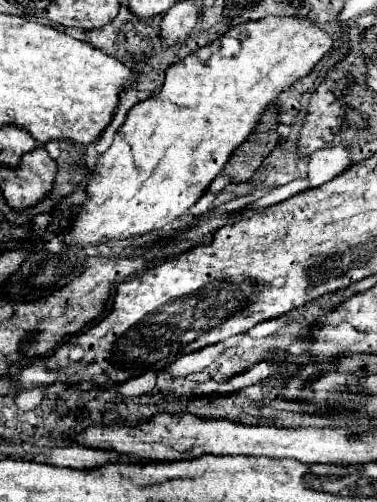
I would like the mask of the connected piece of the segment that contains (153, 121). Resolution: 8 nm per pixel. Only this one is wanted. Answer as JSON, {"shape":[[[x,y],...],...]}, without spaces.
{"shape":[[[275,16],[275,18],[261,18],[257,22],[243,22],[243,24],[237,24],[233,26],[229,32],[225,32],[221,38],[217,38],[217,42],[211,42],[209,46],[203,46],[201,50],[195,50],[191,54],[187,54],[183,60],[179,60],[177,64],[171,64],[167,70],[165,70],[165,82],[163,82],[163,88],[159,94],[135,104],[129,112],[127,112],[127,118],[123,122],[123,126],[117,130],[115,134],[115,140],[113,144],[109,146],[109,150],[99,158],[97,162],[97,168],[87,184],[87,202],[83,204],[83,210],[77,214],[77,218],[73,220],[71,228],[67,228],[67,232],[63,234],[63,252],[65,256],[59,256],[59,258],[49,258],[45,264],[39,266],[37,274],[31,278],[31,282],[35,286],[51,286],[55,284],[63,274],[69,274],[75,266],[77,266],[77,256],[79,252],[85,248],[85,246],[99,246],[107,240],[121,240],[121,238],[129,238],[129,236],[135,236],[135,234],[147,234],[147,232],[153,232],[153,230],[161,230],[165,224],[171,224],[173,220],[181,218],[189,206],[193,206],[207,190],[207,186],[215,180],[215,176],[221,174],[221,170],[225,168],[225,164],[229,162],[229,158],[233,156],[233,150],[237,150],[237,146],[241,146],[241,142],[245,142],[245,138],[249,138],[249,134],[253,134],[261,114],[267,110],[267,106],[281,94],[281,90],[287,90],[293,82],[305,78],[307,74],[313,72],[313,68],[317,66],[317,62],[333,50],[333,38],[321,28],[317,26],[313,20],[307,20],[307,18],[293,18],[293,16]]]}

